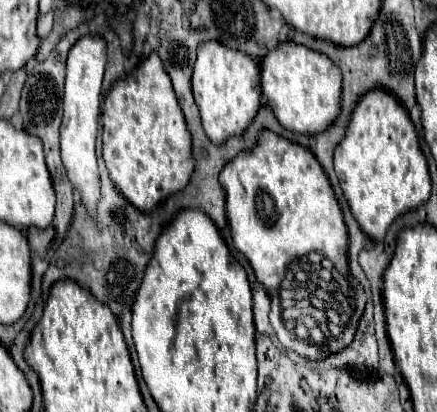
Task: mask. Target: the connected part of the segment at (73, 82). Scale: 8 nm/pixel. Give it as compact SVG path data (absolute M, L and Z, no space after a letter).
M84 37L70 49L66 65L64 117L60 125L60 157L66 169L66 177L92 219L96 219L96 205L100 199L100 175L94 155L94 143L98 131L100 87L104 77L104 65L106 65L106 43L100 37Z

